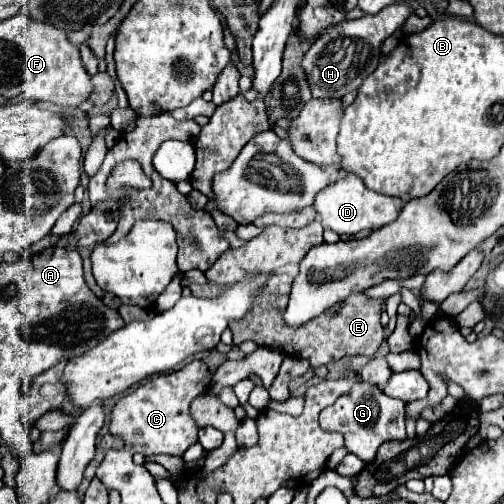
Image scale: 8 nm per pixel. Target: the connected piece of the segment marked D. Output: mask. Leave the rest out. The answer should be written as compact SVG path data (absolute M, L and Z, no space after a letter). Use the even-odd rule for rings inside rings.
M350 172L344 174L334 184L320 190L320 194L316 194L314 200L314 210L322 226L334 230L336 234L358 234L360 230L370 230L370 228L380 228L384 224L390 224L398 216L400 208L402 208L400 198L368 190L362 178Z

